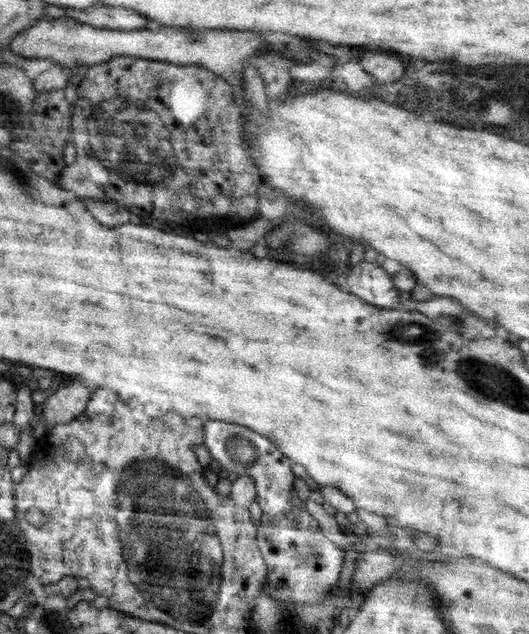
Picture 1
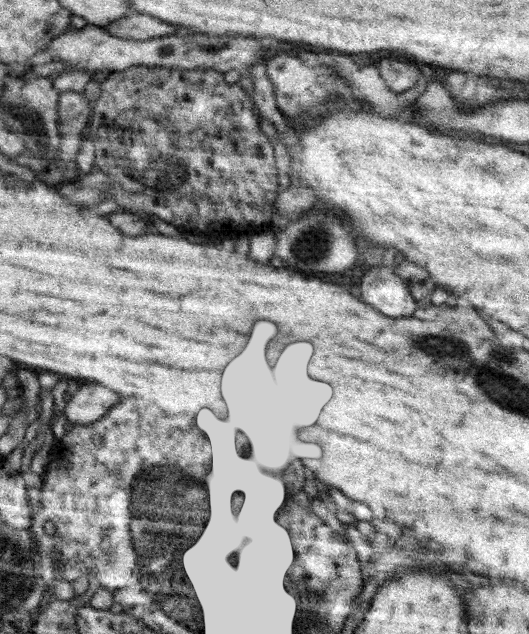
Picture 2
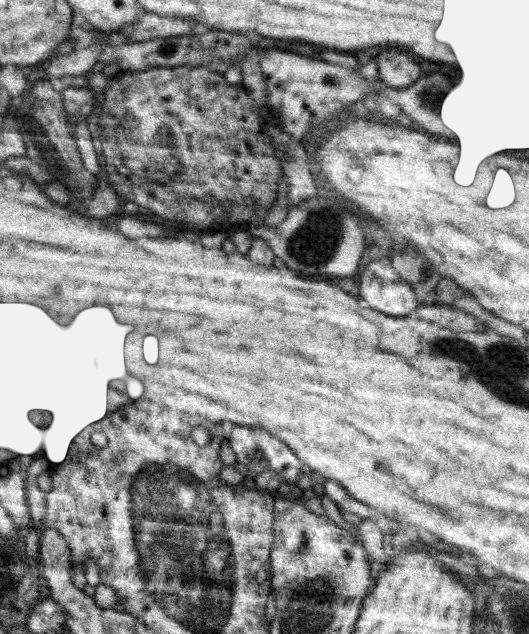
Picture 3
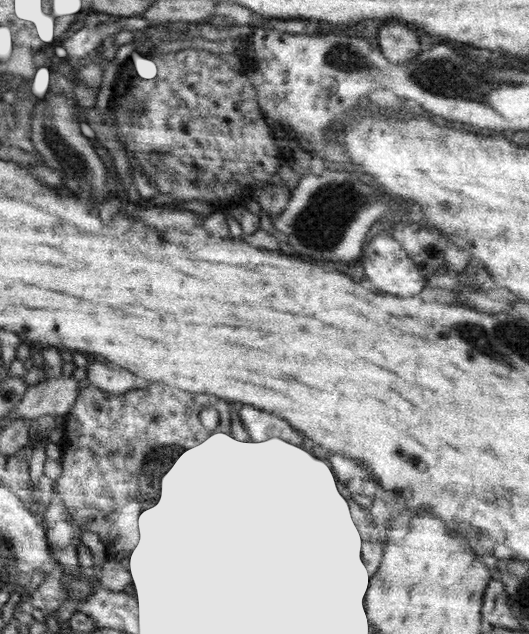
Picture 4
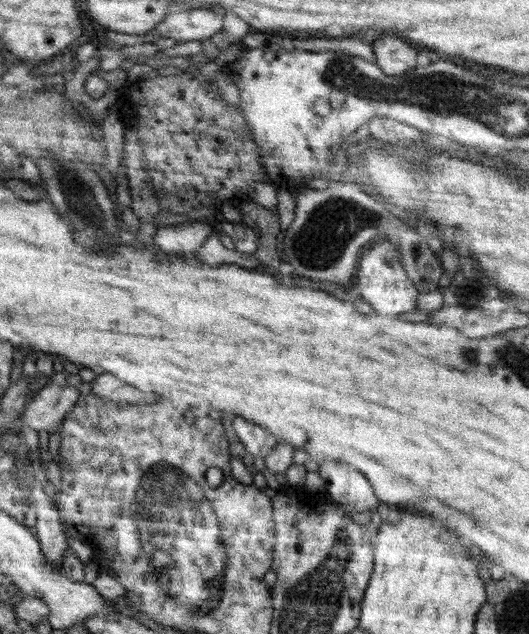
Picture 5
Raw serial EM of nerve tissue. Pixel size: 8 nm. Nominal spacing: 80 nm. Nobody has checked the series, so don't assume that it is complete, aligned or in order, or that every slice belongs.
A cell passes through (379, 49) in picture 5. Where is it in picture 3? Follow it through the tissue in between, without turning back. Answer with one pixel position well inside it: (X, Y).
(399, 71)

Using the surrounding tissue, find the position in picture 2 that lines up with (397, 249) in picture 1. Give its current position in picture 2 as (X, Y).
(413, 259)

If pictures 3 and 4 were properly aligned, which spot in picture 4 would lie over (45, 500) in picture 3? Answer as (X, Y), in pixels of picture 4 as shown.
(52, 484)

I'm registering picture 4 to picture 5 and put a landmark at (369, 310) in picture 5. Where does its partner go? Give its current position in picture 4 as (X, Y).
(374, 291)

